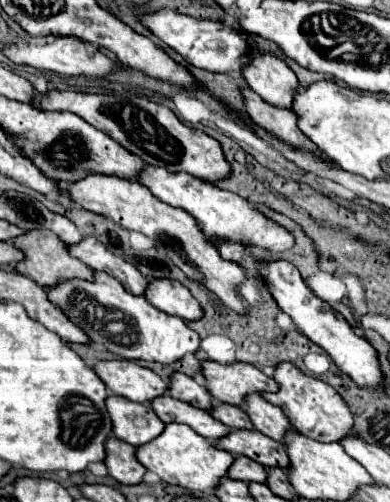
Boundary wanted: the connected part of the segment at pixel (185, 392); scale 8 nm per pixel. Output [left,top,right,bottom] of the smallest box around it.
[169,373,215,411]

